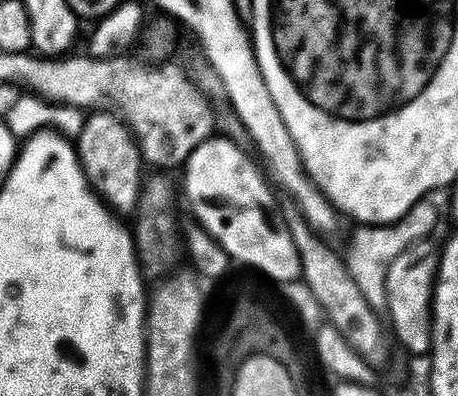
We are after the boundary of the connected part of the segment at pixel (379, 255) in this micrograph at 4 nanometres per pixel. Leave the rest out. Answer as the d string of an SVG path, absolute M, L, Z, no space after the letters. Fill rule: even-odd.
M420 201L408 212L408 215L390 225L361 225L353 234L348 244L346 263L354 286L362 290L363 296L374 310L383 309L386 305L385 278L392 261L402 251L423 239L436 224L436 212L429 201Z

